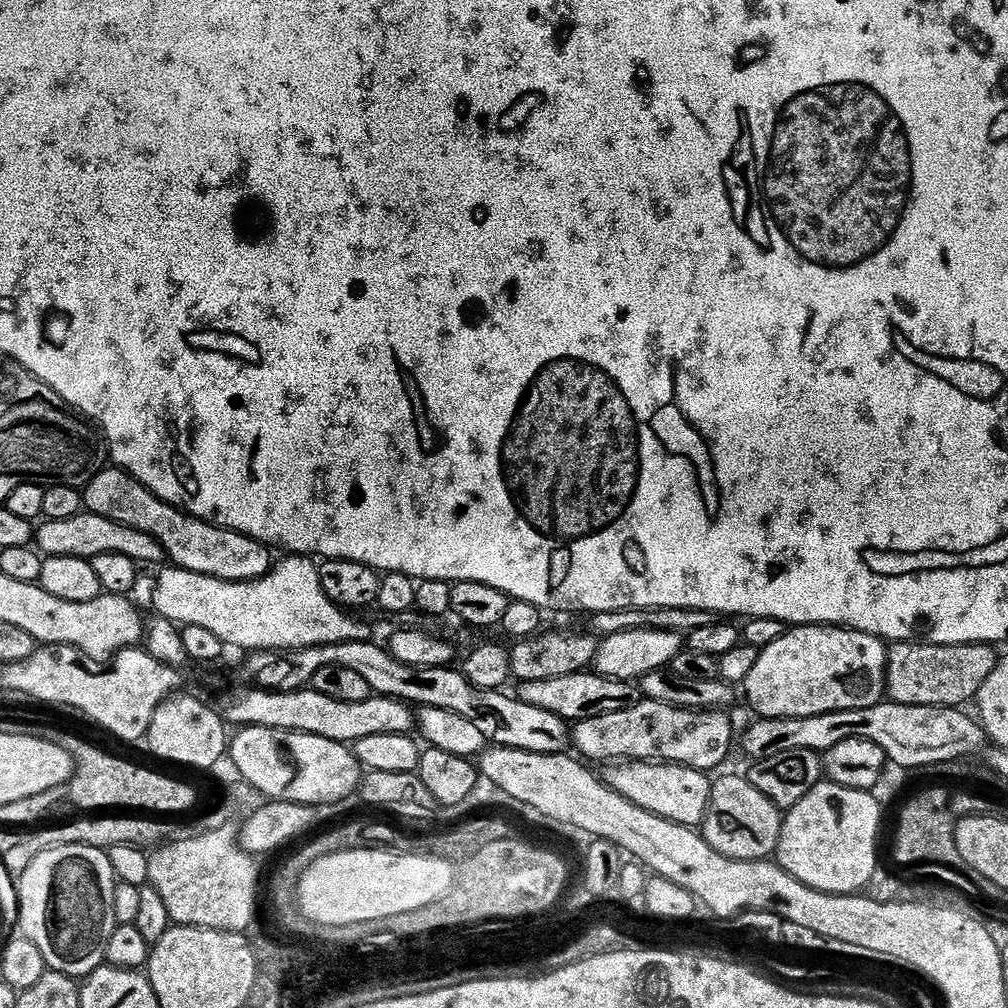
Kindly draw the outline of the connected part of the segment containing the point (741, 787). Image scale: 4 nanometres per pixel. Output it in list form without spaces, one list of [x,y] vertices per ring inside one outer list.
[[[717,779],[713,783],[712,803],[702,825],[702,835],[708,845],[718,850],[718,854],[729,856],[732,860],[767,861],[776,855],[783,825],[781,809],[776,808],[766,794],[759,792],[751,779]]]

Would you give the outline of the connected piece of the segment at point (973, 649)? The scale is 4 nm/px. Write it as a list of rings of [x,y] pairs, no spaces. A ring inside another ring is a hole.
[[[896,642],[888,648],[888,682],[886,696],[891,703],[902,706],[930,706],[931,708],[960,708],[964,703],[975,701],[977,694],[982,690],[982,682],[994,674],[998,663],[997,649],[986,644],[961,644],[958,648],[943,648],[940,644],[921,644],[919,642]]]

